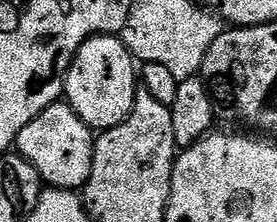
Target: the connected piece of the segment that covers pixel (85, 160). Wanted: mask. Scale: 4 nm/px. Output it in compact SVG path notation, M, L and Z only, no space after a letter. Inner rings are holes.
M59 101L20 129L16 151L35 167L43 184L77 192L85 188L92 173L95 138L95 132L71 109L70 104Z

